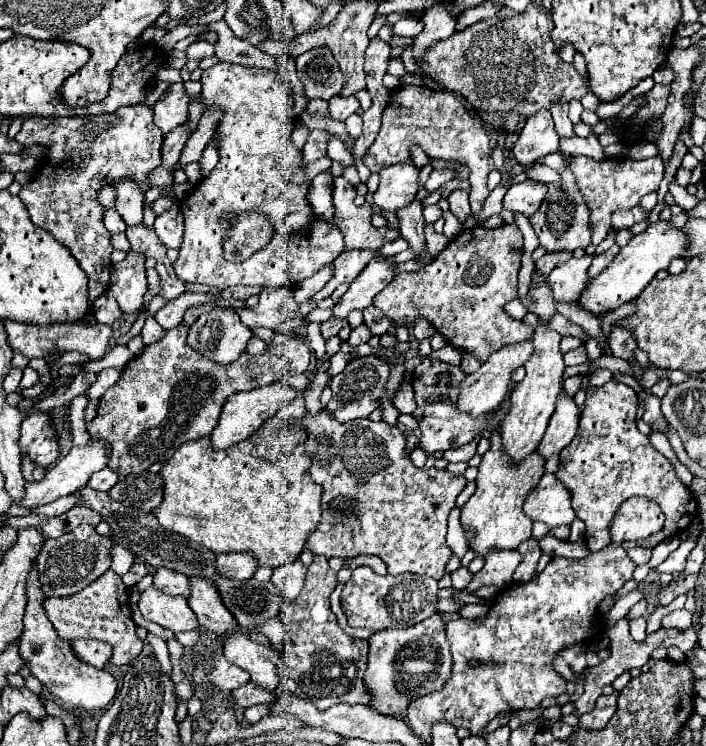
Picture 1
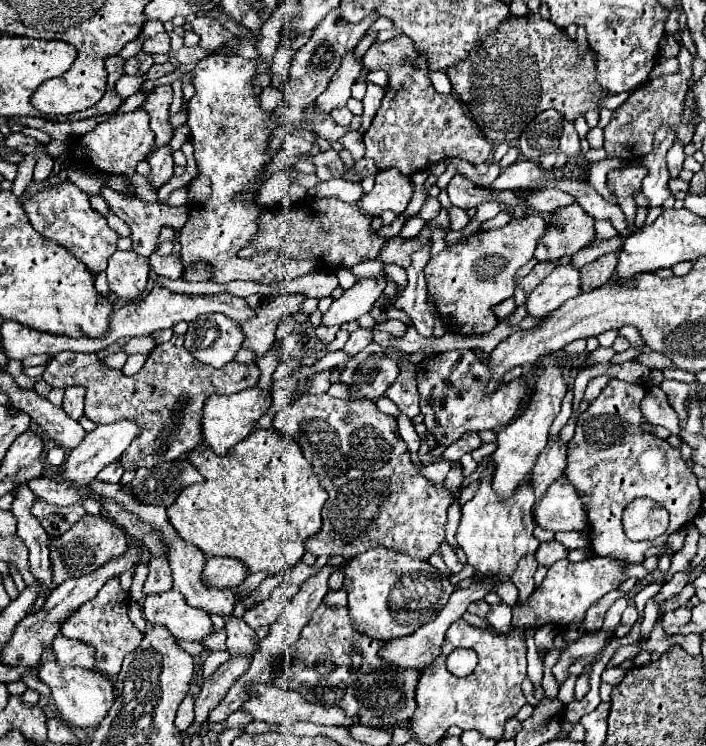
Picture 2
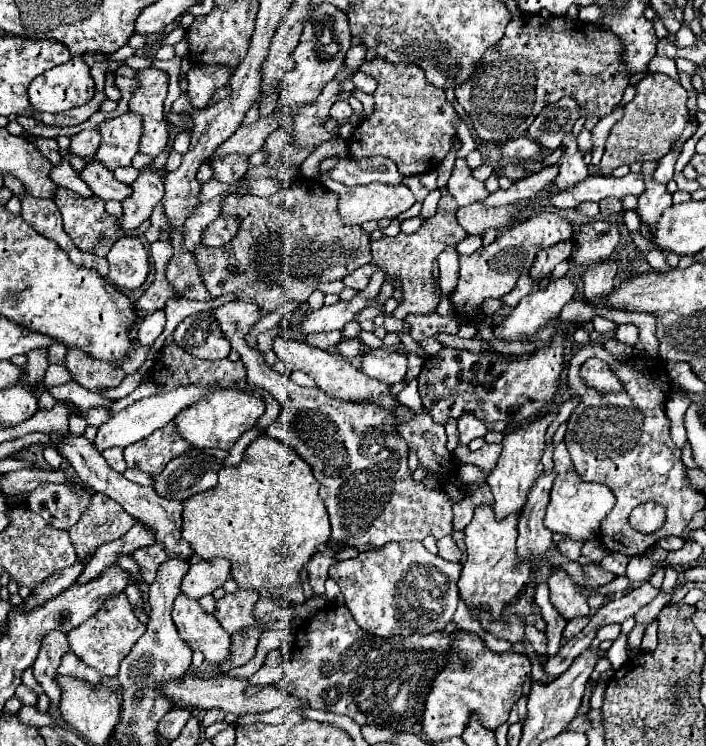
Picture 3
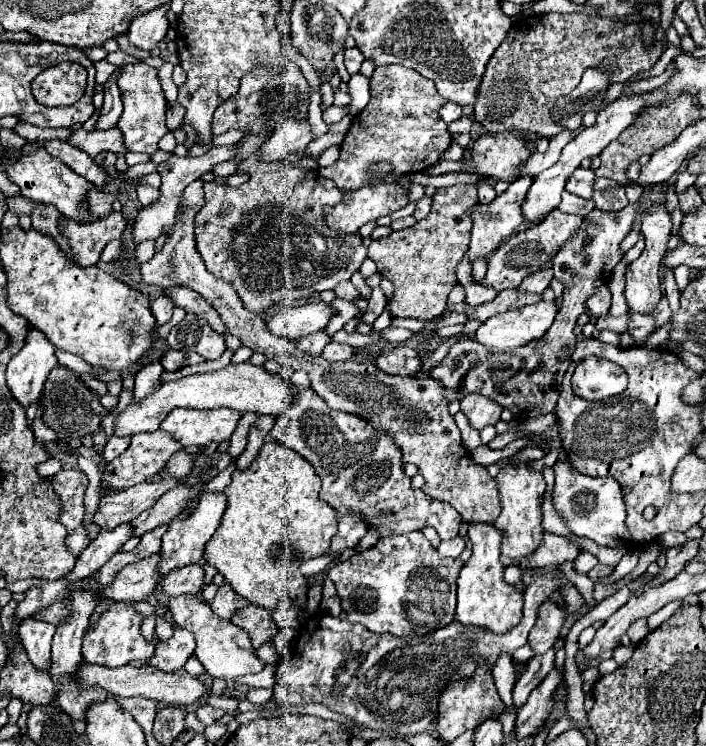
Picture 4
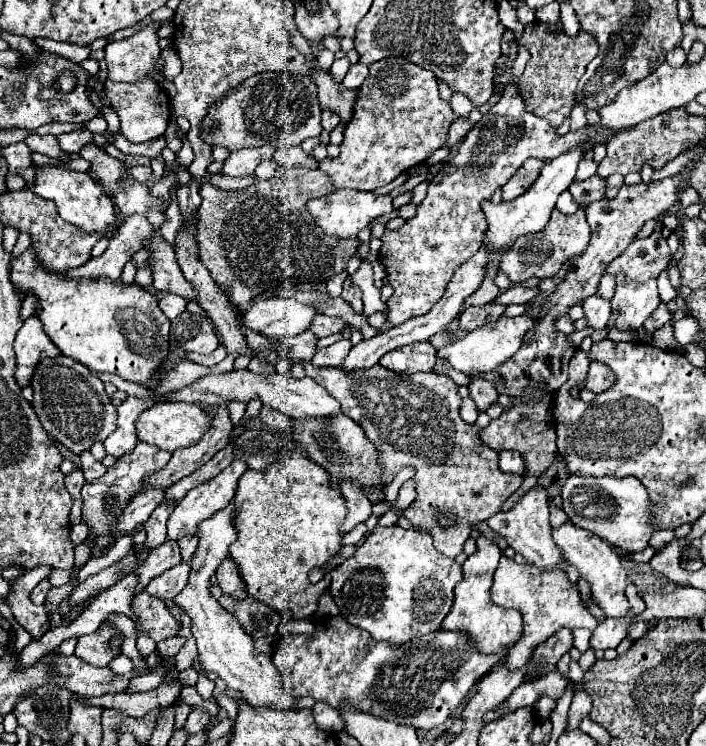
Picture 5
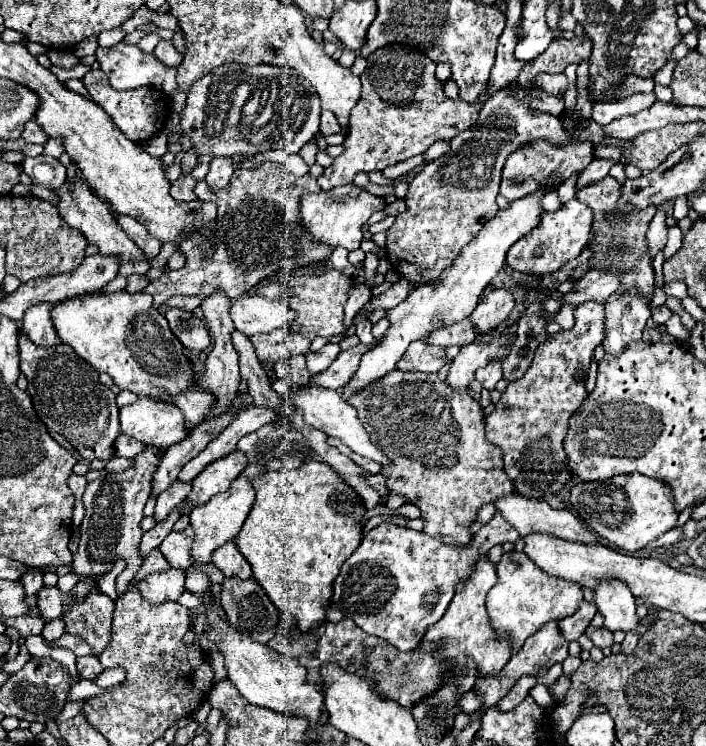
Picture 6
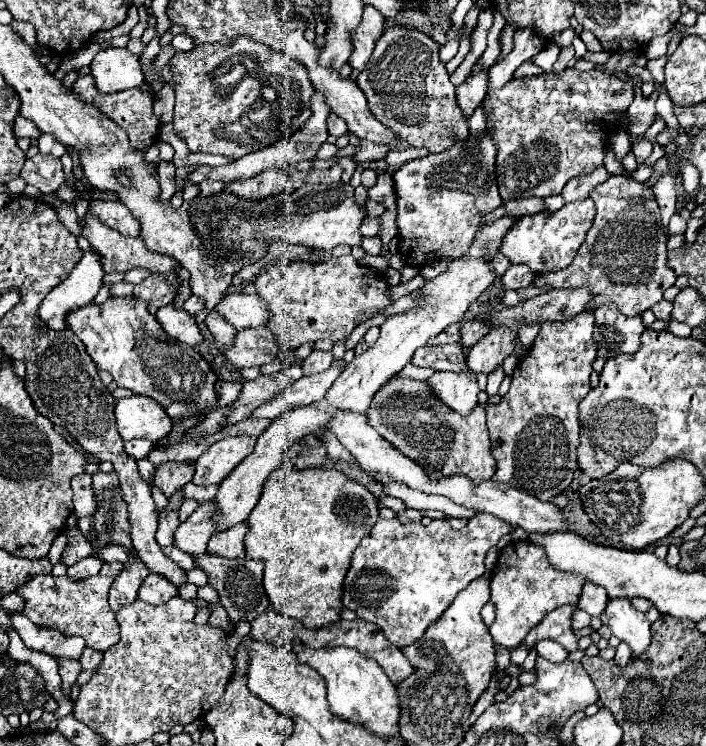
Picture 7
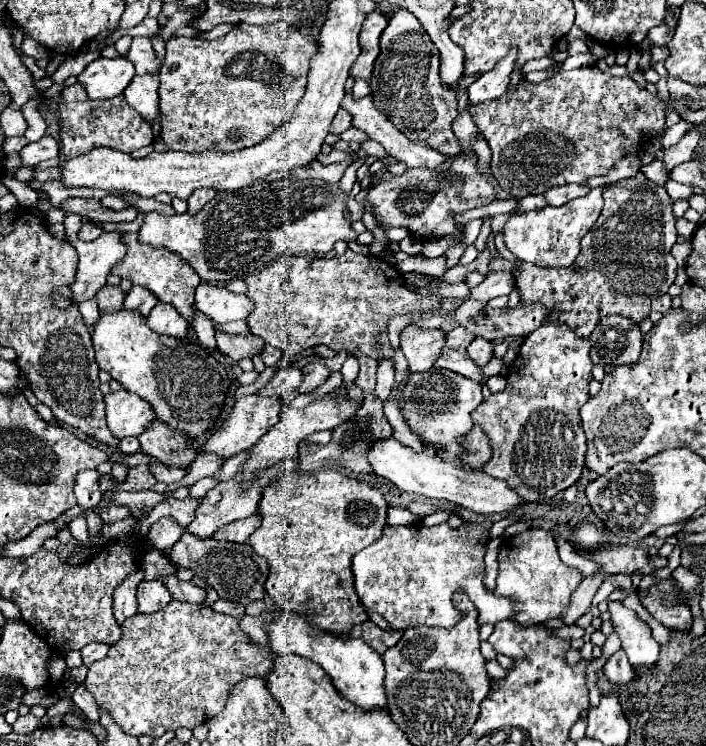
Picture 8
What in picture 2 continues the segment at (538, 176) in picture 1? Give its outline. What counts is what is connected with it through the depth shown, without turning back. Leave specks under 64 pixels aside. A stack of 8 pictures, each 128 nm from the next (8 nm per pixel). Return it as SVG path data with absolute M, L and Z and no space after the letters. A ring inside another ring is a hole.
M560 180L556 182L556 188L564 190L564 192L572 192L572 196L578 198L578 204L584 208L584 212L588 212L594 220L612 220L614 228L626 236L628 234L628 224L624 218L624 212L620 210L620 206L610 204L608 200L604 200L588 182L576 182L576 180Z

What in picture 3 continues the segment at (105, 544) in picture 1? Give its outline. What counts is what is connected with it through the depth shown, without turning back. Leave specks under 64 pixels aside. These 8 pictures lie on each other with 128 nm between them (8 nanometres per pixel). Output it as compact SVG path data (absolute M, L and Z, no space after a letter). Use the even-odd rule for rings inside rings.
M100 492L94 494L78 524L70 528L70 542L78 554L78 560L88 560L88 554L100 544L124 536L134 522L134 516L124 512L116 500L110 500Z

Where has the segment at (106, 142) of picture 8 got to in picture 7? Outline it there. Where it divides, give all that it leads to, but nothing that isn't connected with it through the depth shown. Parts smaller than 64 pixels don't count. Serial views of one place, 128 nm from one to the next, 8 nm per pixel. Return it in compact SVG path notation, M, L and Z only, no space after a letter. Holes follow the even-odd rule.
M80 76L74 86L72 86L72 92L76 96L80 96L80 100L92 100L92 104L102 112L106 114L110 120L114 120L130 138L130 146L134 150L146 150L148 146L152 146L156 142L156 136L158 136L158 118L154 116L152 112L152 96L146 94L146 92L140 92L138 88L130 88L128 92L118 92L118 94L112 94L112 96L104 96L100 92L96 92L96 86L92 84L92 76Z

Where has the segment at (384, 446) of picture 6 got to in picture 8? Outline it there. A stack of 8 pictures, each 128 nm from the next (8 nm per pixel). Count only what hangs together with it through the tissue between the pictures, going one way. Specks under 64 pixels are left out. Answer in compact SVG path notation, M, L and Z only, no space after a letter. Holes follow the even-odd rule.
M474 426L472 432L468 432L468 436L464 436L464 440L460 440L462 444L466 444L466 462L472 466L472 468L482 468L492 452L490 452L490 444L488 444L488 438L484 434L484 430L480 426Z

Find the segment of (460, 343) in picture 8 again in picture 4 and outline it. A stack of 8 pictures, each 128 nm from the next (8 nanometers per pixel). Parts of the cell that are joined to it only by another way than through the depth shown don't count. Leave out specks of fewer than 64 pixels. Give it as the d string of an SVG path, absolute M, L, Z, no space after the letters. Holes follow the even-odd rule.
M548 264L548 268L540 270L540 272L532 274L532 276L526 276L516 290L518 292L530 292L530 294L542 294L548 288L550 280L552 280L552 266Z

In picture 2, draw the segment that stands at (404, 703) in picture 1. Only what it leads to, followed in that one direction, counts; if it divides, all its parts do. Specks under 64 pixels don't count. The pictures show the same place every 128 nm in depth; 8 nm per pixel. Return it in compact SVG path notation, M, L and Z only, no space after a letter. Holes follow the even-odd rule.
M474 580L472 586L468 590L454 590L452 592L452 600L448 600L448 606L444 606L440 610L440 616L436 616L436 620L424 624L422 628L418 628L412 636L404 636L404 638L396 638L396 640L388 640L384 646L382 646L382 656L384 660L388 660L390 664L394 666L400 666L400 668L420 668L424 670L426 666L430 666L430 662L440 654L440 644L444 642L444 634L446 630L462 618L462 614L466 612L468 604L474 602L474 600L482 600L494 586L492 584L480 584L480 580Z

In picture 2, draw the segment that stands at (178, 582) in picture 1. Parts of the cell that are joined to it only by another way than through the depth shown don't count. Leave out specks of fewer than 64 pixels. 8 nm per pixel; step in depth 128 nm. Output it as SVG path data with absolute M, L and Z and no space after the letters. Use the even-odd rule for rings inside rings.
M152 556L148 562L150 574L146 578L144 584L144 592L146 594L156 594L156 592L166 592L172 588L172 572L168 566L168 558L166 556Z

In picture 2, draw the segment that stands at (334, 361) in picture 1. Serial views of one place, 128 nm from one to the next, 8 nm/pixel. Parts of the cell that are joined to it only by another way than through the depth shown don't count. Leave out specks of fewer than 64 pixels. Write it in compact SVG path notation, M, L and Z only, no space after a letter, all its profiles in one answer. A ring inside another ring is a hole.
M324 370L314 374L312 379L309 381L307 392L316 395L323 394L327 392L330 386L330 371Z

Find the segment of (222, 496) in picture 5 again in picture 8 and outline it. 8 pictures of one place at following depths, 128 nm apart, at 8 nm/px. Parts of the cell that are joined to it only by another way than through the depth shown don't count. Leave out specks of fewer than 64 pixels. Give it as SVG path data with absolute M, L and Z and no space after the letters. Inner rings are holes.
M248 394L248 396L240 396L234 404L234 410L230 414L230 418L224 422L224 426L214 432L210 436L210 440L206 442L206 446L202 450L206 452L216 452L224 458L230 458L234 454L238 454L240 450L246 450L250 446L254 446L260 436L264 436L264 432L268 432L268 428L272 428L272 424L276 424L280 420L280 410L286 404L282 400L284 396L274 394L274 396L260 396L260 394Z

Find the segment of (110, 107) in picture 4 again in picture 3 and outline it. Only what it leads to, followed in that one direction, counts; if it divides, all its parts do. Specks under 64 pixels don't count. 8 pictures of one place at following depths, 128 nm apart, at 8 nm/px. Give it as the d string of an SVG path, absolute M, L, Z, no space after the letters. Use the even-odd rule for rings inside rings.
M94 128L94 130L82 130L78 134L72 136L72 144L70 144L70 152L74 154L80 154L82 158L94 154L98 150L98 144L100 144L100 130Z

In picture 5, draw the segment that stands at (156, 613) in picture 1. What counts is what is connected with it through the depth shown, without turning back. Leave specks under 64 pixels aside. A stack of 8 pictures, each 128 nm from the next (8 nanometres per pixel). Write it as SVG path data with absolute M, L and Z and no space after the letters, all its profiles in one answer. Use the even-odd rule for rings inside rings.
M232 500L228 506L224 506L222 510L214 512L210 518L206 518L198 524L200 542L190 560L190 568L192 568L190 578L188 578L188 584L184 586L184 590L174 598L174 604L184 608L188 612L188 616L192 618L192 636L196 638L196 644L198 644L202 668L216 672L228 684L228 690L240 692L242 698L246 702L250 702L252 706L266 706L266 708L280 708L280 710L312 708L316 704L316 700L312 700L308 696L296 698L296 696L288 696L284 692L284 676L280 674L280 670L276 670L272 656L256 650L254 640L242 630L236 616L226 612L210 592L210 586L212 586L210 578L216 572L216 568L220 566L220 562L228 556L228 546L238 536L236 528L234 528L236 512L238 512L238 508L236 508L236 502Z

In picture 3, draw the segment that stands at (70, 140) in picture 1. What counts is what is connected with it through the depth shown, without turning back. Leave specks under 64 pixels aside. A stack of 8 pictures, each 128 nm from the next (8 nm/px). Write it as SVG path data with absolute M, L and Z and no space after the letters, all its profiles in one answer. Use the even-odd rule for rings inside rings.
M126 112L118 118L100 124L102 142L96 152L96 158L106 168L114 171L118 167L128 167L130 160L138 152L140 142L140 116ZM60 187L56 190L56 206L58 210L62 212L62 220L64 220L64 230L72 236L74 244L80 248L80 250L86 250L86 252L94 252L98 256L106 256L108 254L108 248L120 238L120 228L116 224L116 218L110 216L106 210L104 210L104 200L100 200L98 196L90 196L90 198L82 198L78 194L74 194L72 190ZM106 234L110 236L108 240L100 240L100 236Z

